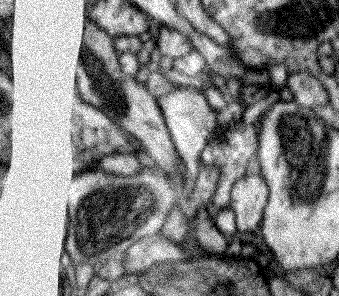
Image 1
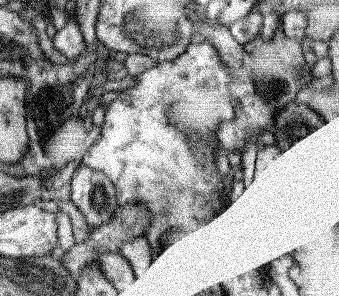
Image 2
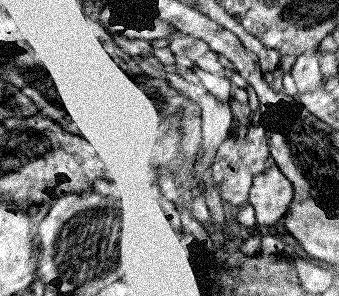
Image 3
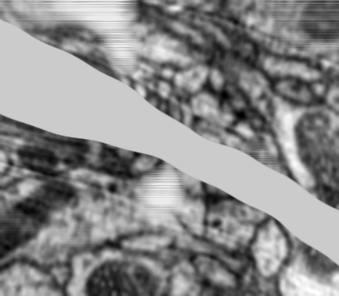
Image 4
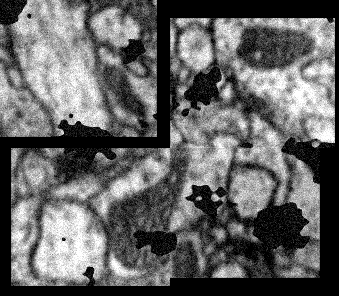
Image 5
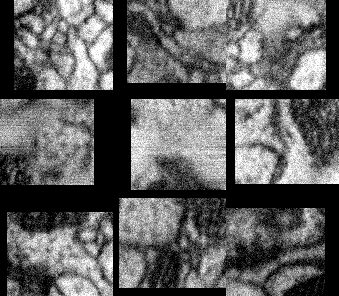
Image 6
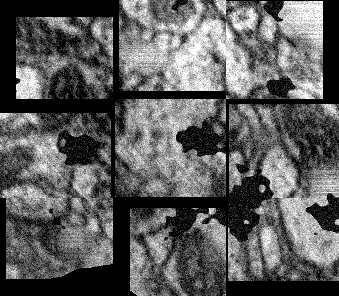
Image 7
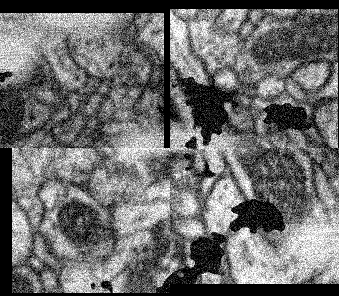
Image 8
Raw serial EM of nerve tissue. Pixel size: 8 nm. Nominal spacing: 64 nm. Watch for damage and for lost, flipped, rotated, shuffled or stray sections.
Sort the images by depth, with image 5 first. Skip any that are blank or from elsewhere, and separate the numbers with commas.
5, 6, 1, 3, 4, 8, 7, 2

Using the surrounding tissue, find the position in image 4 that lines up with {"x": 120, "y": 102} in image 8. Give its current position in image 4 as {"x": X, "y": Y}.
{"x": 181, "y": 94}

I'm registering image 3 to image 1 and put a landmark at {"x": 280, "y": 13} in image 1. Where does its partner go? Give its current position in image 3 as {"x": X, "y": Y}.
{"x": 284, "y": 2}

